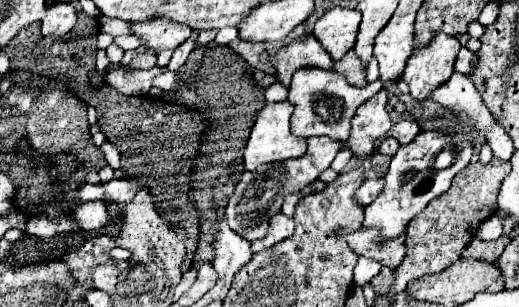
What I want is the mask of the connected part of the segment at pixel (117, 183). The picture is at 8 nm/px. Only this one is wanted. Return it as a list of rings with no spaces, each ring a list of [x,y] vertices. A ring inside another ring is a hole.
[[[112,178],[110,182],[100,182],[98,186],[102,186],[106,190],[106,200],[122,204],[122,202],[130,202],[134,198],[134,194],[142,188],[142,184],[136,184],[132,180],[124,180],[124,178]]]

